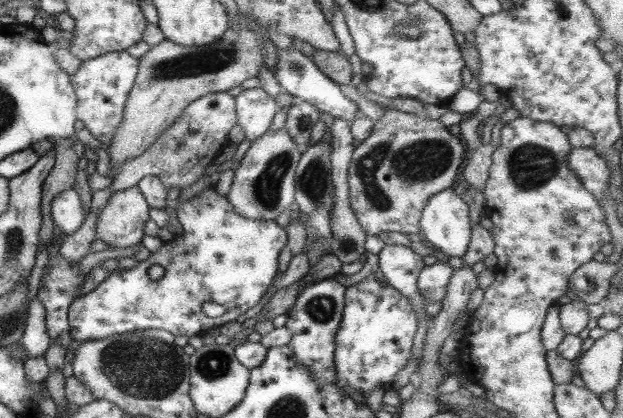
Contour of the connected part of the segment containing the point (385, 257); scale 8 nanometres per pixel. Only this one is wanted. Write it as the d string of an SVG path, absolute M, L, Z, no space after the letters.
M385 245L378 253L378 269L388 285L401 293L414 309L425 313L424 298L418 294L416 277L425 265L420 255L403 245Z

